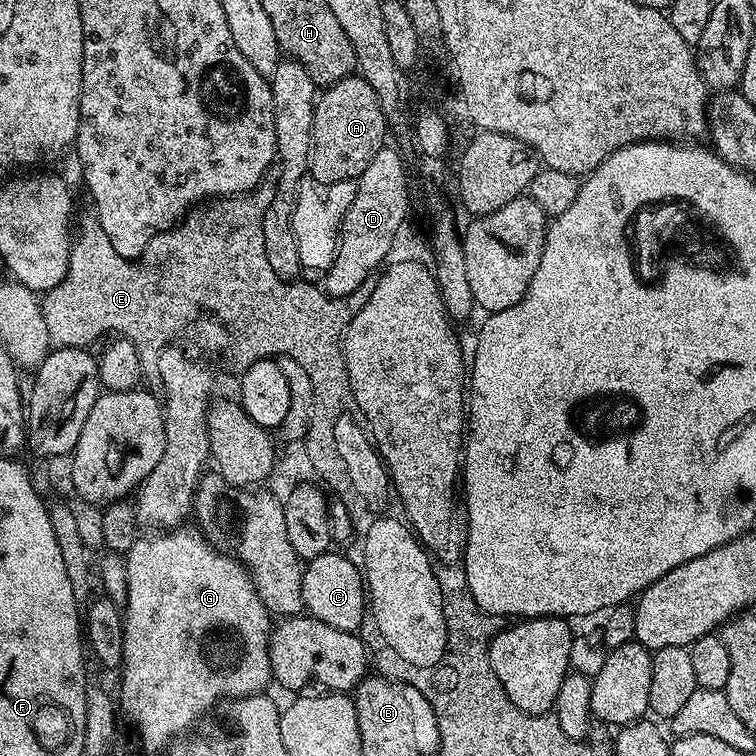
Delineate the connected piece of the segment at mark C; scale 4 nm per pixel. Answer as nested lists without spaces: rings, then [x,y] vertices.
[[[329,550],[303,565],[302,602],[313,620],[326,622],[326,626],[334,626],[334,630],[356,634],[364,618],[365,581],[357,561],[347,560],[336,552],[339,551]]]

